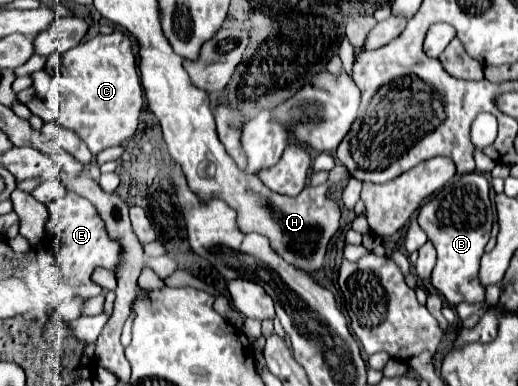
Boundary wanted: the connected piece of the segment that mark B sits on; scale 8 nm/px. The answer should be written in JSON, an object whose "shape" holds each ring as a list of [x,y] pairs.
{"shape":[[[478,172],[458,176],[438,190],[418,212],[418,224],[438,250],[438,262],[430,274],[430,284],[450,306],[458,306],[460,302],[482,302],[486,298],[486,288],[480,282],[478,270],[494,220],[488,188],[488,180]]]}

